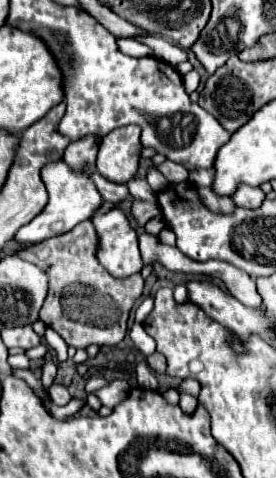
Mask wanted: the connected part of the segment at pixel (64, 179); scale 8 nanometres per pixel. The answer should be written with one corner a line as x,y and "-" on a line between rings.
60,159
60,161
48,163
40,175
42,175
42,181
48,191
48,205
42,209
42,213
38,217
34,217
30,223
26,223
16,233
16,241
20,241
20,243
38,243
38,241
50,239
54,235
62,235
62,233
74,229
78,223
92,219
92,215
104,203
102,195
98,193
96,185
92,181
92,171
88,171
88,169
74,171
66,165
64,159

